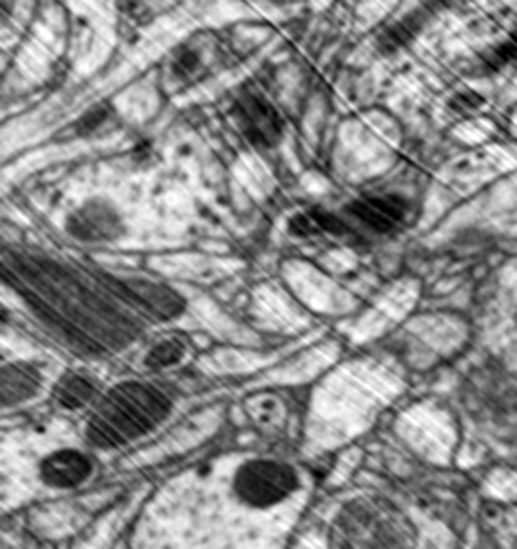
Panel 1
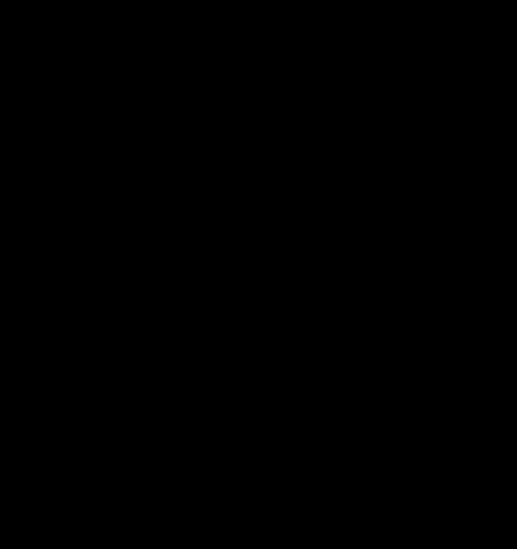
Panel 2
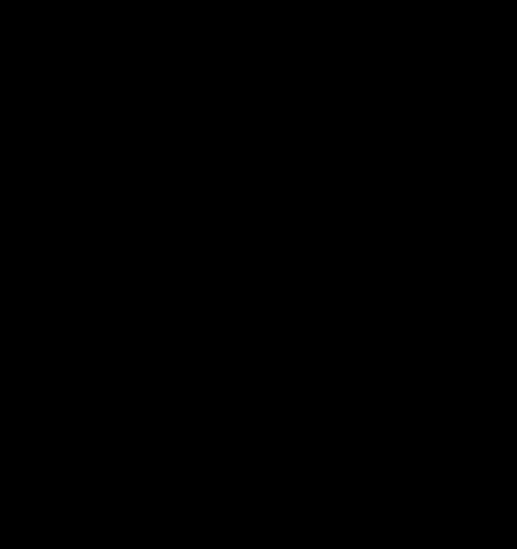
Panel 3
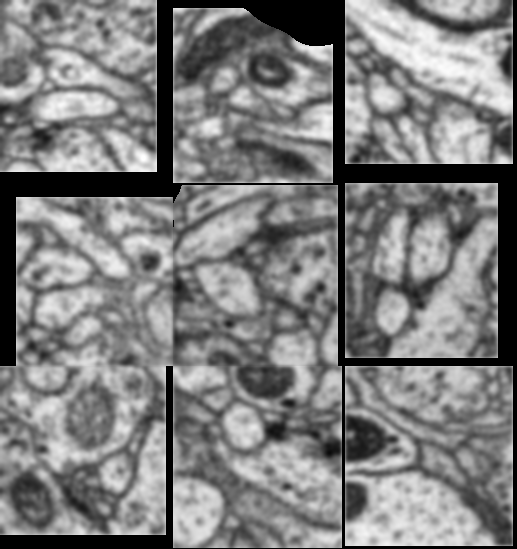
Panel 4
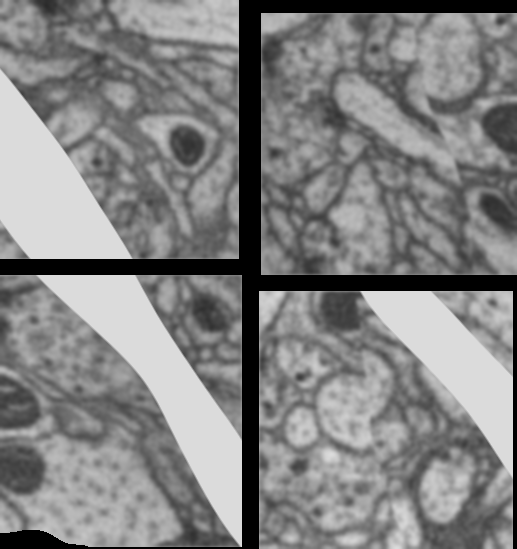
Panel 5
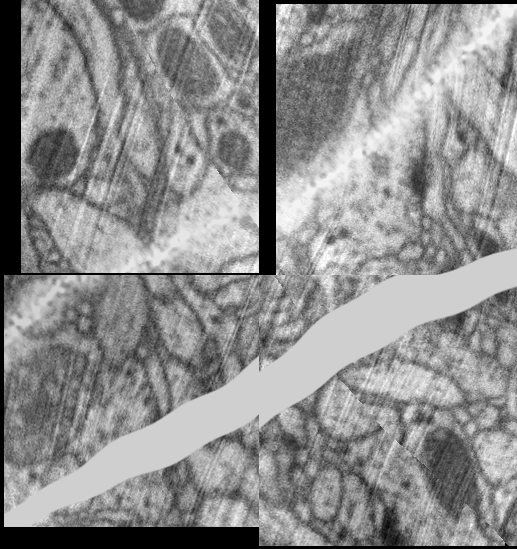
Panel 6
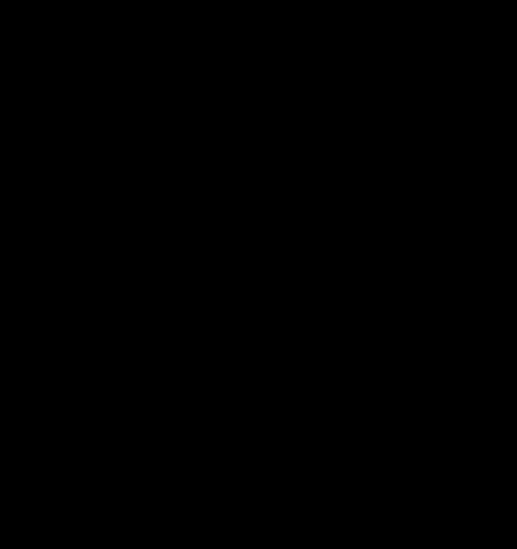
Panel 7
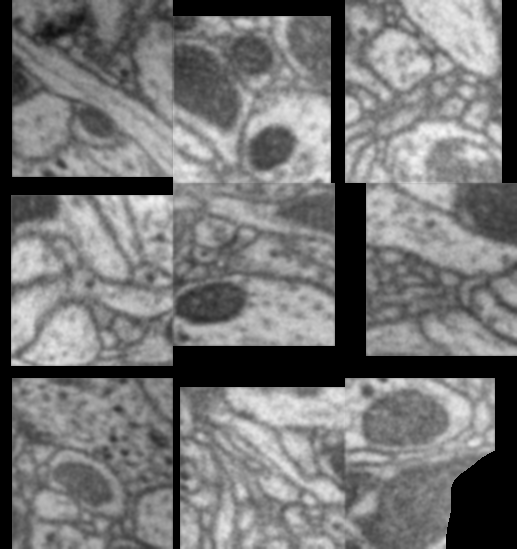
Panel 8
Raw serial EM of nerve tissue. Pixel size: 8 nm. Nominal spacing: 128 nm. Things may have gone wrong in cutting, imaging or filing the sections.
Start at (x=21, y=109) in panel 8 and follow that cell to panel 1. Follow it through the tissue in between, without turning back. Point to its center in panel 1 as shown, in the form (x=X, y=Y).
(x=138, y=103)

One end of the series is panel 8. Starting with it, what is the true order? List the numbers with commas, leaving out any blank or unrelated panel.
8, 1, 6, 4, 5

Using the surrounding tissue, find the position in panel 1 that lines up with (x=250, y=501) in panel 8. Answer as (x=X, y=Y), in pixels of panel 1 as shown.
(x=284, y=112)

